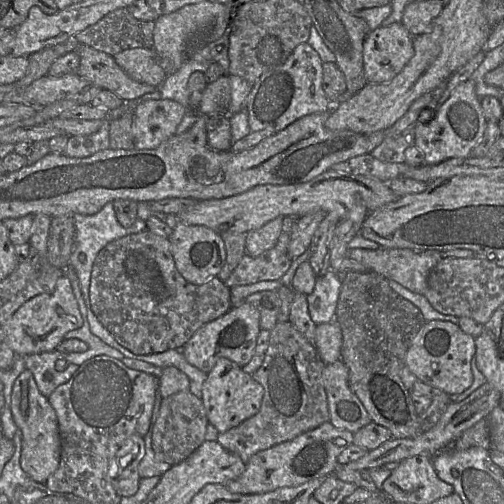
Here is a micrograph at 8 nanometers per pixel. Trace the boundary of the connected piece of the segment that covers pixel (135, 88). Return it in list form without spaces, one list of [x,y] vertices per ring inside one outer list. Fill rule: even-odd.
[[[79,44],[80,57],[77,73],[101,89],[107,89],[127,103],[135,103],[141,96],[154,92],[156,87],[132,79],[114,60],[114,57],[89,45]]]

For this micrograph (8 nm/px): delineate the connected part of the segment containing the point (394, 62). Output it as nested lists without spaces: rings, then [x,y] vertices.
[[[401,22],[370,31],[363,44],[367,84],[391,81],[414,55],[413,37]]]

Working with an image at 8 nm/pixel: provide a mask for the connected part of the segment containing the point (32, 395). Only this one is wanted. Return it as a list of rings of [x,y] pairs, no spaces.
[[[25,369],[15,380],[11,393],[11,411],[14,422],[22,434],[20,466],[34,481],[46,484],[60,461],[60,433],[56,413],[43,396],[30,370]]]

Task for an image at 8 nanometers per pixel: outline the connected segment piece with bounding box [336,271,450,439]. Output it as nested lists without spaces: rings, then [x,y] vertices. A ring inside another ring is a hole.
[[[349,271],[345,274],[340,288],[336,322],[342,332],[340,360],[348,369],[349,387],[363,404],[371,421],[387,428],[392,438],[395,439],[414,438],[430,430],[439,421],[450,402],[432,399],[428,409],[419,415],[411,400],[410,391],[400,378],[400,371],[405,365],[406,352],[426,323],[419,308],[394,292],[390,287],[389,280],[384,276],[372,271]]]

